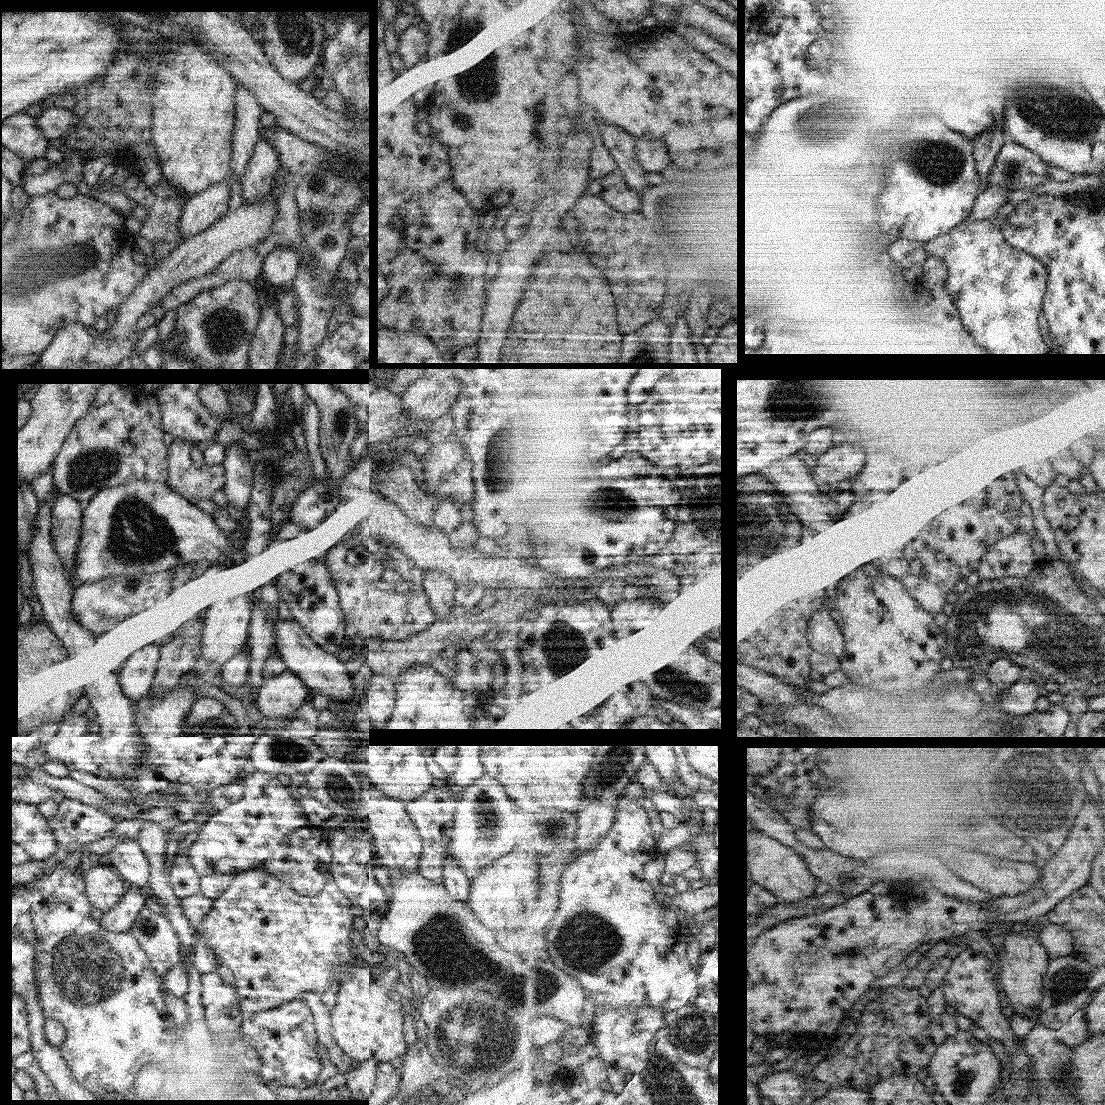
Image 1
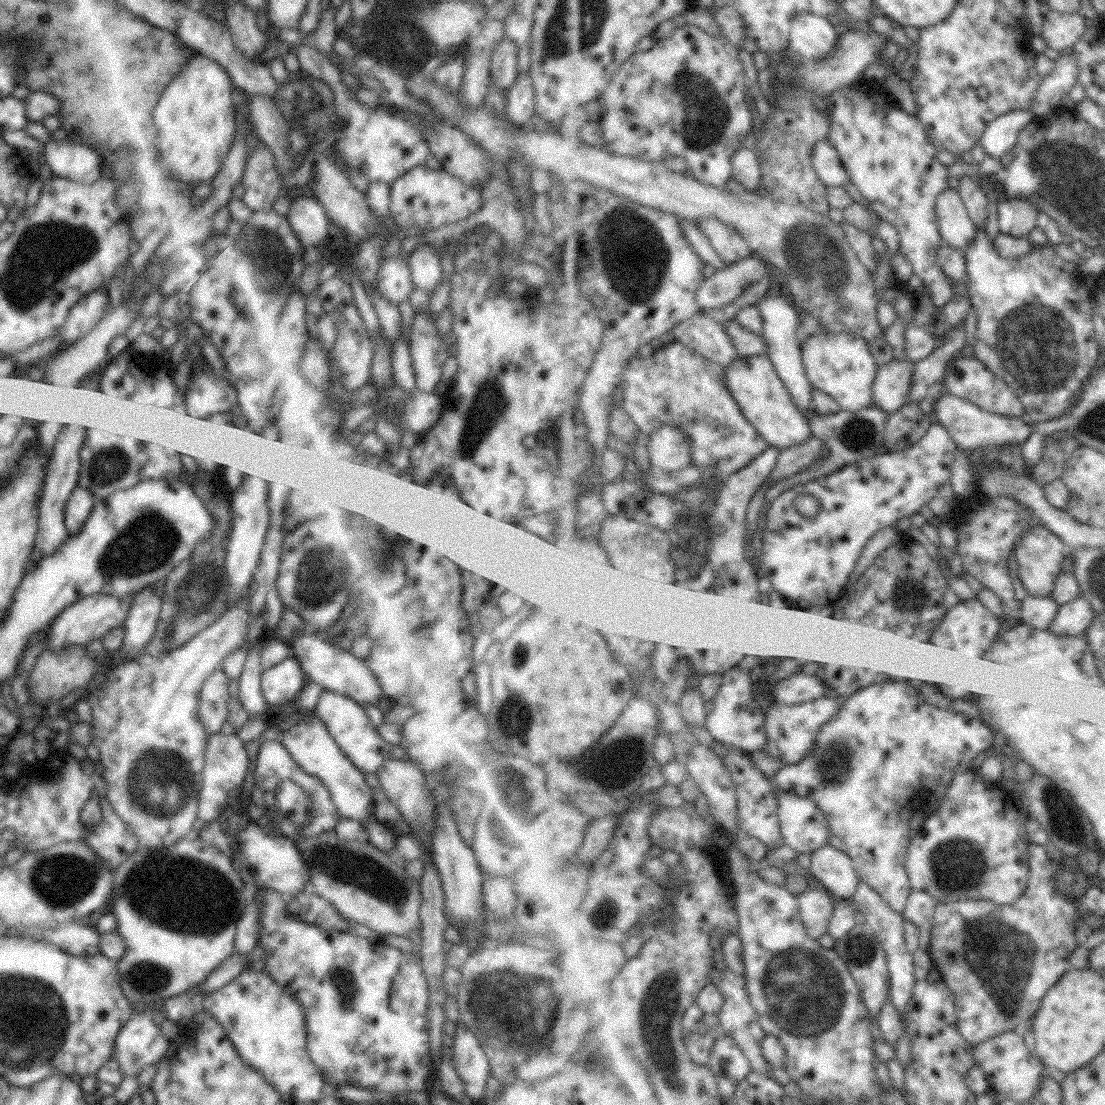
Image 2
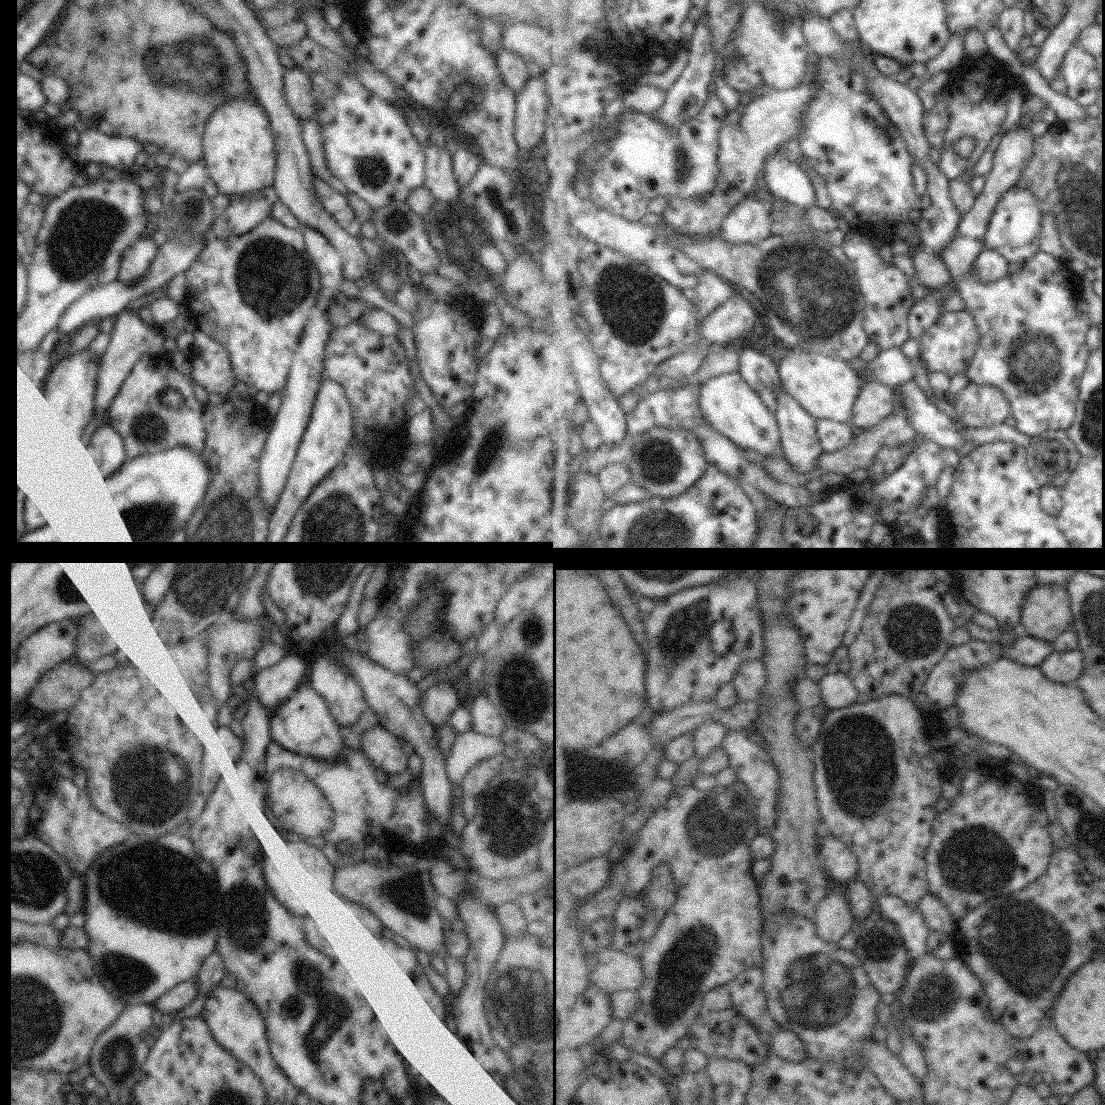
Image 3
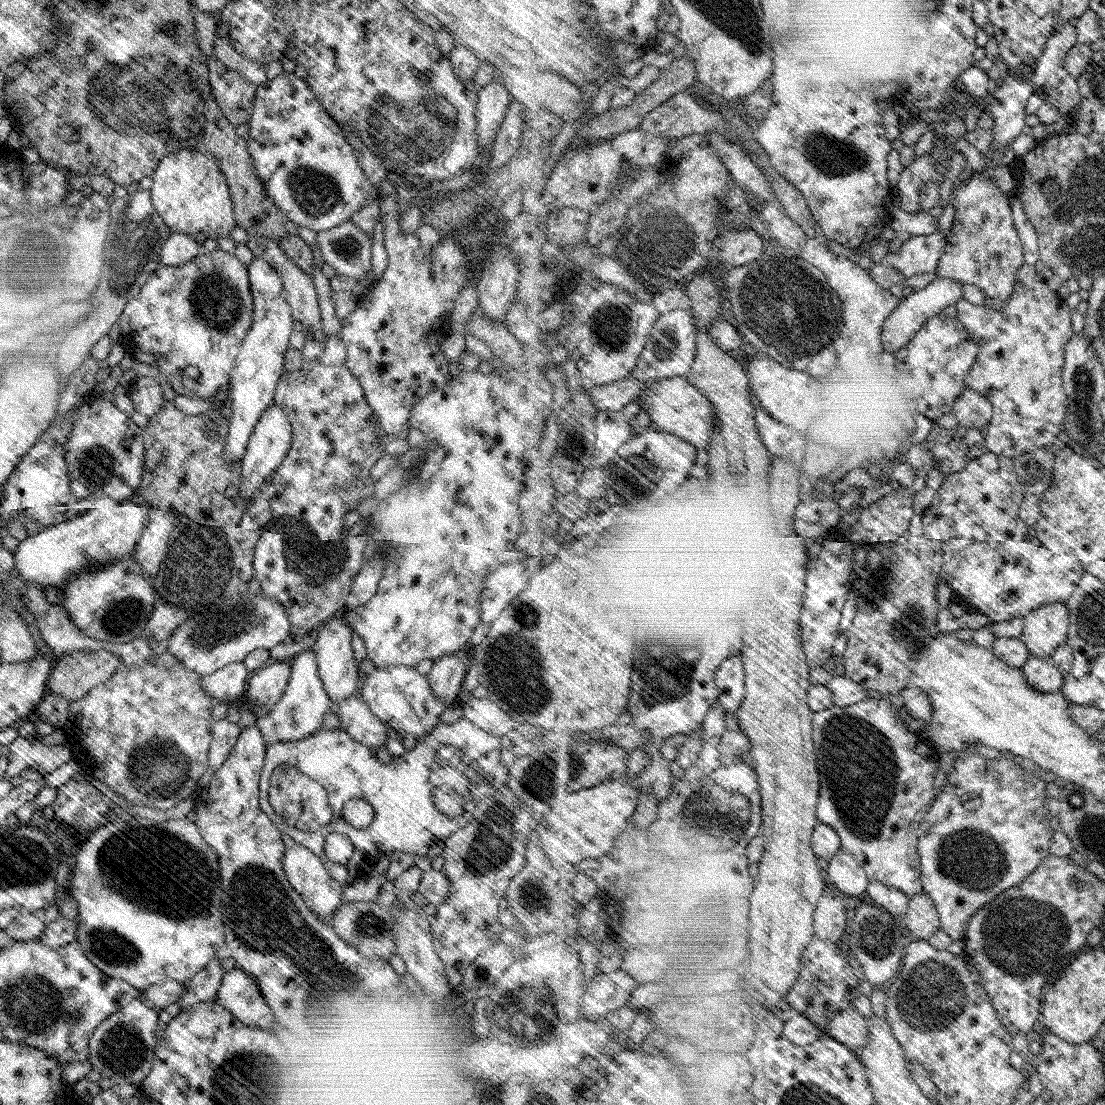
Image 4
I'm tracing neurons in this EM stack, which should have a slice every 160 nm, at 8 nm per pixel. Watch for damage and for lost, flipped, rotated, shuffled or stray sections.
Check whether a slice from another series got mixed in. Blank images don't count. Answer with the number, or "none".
none

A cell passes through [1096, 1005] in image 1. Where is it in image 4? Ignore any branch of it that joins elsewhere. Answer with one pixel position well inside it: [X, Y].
[1047, 678]

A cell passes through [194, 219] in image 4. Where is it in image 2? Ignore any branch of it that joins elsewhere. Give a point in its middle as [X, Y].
[195, 113]

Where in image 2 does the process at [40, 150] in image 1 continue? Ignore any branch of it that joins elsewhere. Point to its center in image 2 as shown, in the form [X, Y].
[9, 113]

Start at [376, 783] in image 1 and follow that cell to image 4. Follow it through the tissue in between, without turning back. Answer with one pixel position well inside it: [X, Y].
[447, 672]

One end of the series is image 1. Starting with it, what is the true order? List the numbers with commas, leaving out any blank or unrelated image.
1, 2, 3, 4

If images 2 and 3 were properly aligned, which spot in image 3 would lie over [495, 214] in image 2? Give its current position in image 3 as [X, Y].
[507, 244]

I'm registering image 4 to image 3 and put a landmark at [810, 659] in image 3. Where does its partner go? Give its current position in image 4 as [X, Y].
[801, 658]

